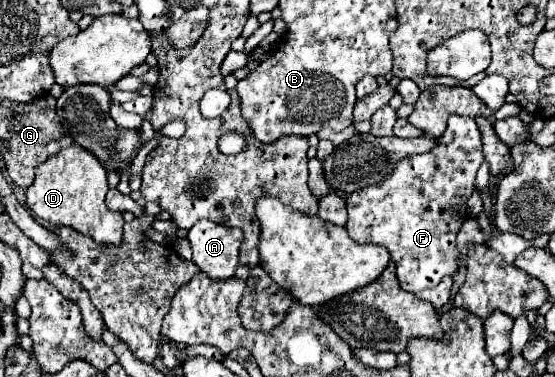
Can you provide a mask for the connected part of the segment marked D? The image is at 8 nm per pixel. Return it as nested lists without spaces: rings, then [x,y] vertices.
[[[74,143],[60,151],[60,155],[54,155],[36,167],[36,179],[32,187],[26,189],[26,205],[36,217],[48,221],[52,227],[72,227],[78,233],[90,235],[98,243],[120,245],[124,219],[104,205],[106,191],[108,183],[104,167],[90,151]]]

